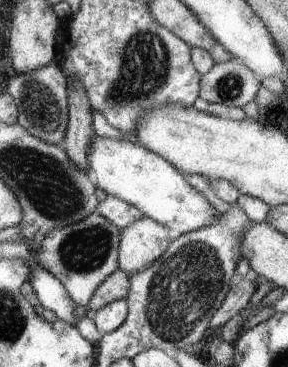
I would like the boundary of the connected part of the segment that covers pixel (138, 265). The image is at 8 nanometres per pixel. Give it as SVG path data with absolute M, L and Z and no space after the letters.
M145 216L120 230L119 267L127 271L127 276L147 269L172 243L169 241L170 229Z

